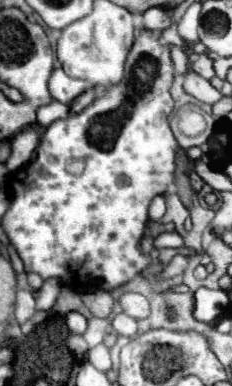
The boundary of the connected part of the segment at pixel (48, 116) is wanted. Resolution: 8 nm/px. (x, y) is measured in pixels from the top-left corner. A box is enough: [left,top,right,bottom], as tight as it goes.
[38,102,70,134]

